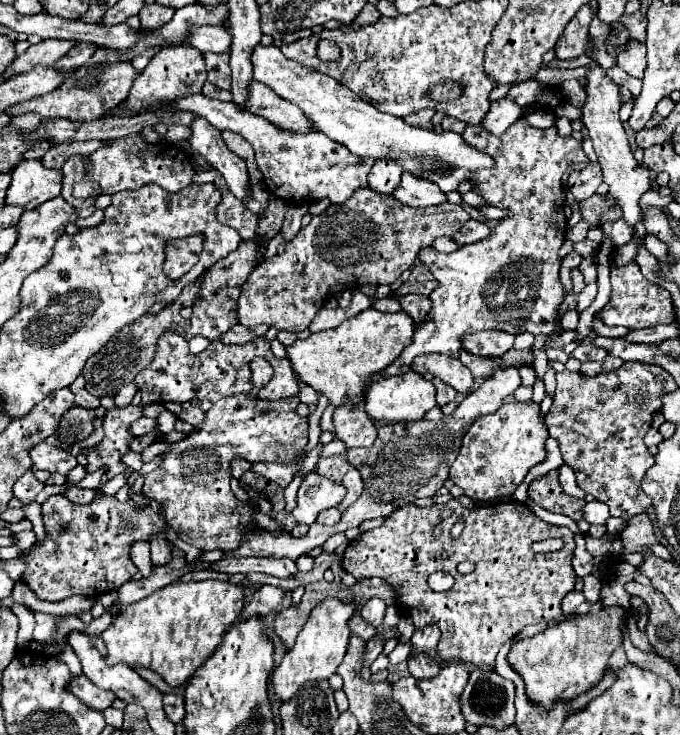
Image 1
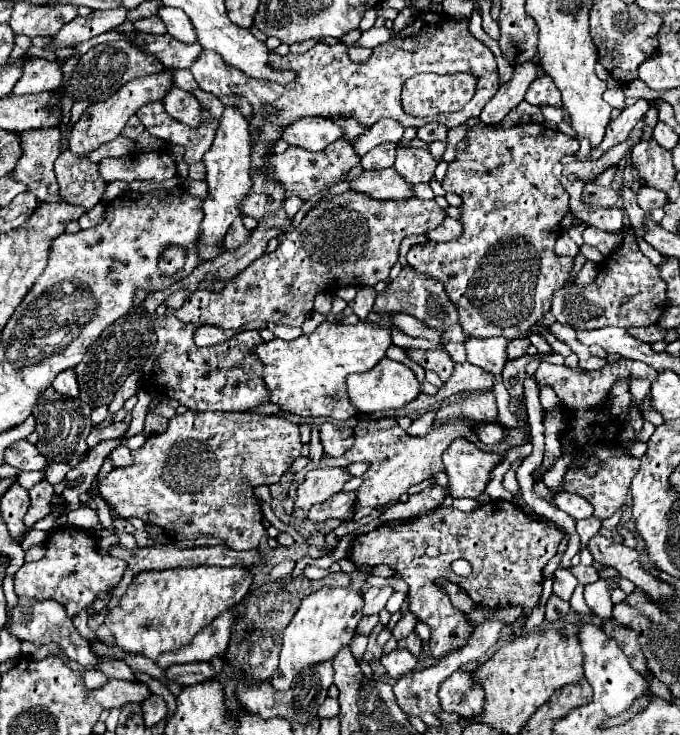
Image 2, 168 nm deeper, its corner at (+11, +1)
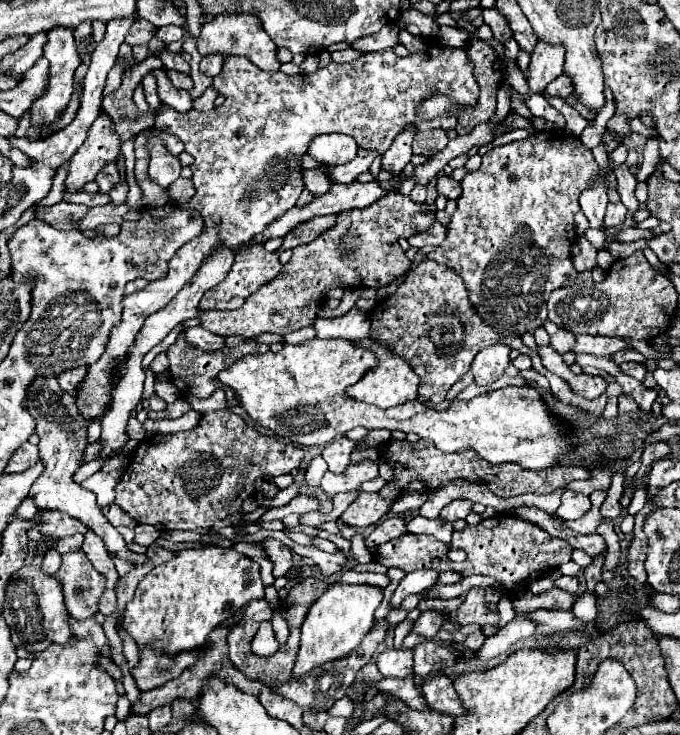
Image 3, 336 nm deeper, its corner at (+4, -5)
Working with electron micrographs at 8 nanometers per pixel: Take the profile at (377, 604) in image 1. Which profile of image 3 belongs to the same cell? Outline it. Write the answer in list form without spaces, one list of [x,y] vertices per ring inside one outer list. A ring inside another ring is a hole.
[[[417,570],[417,572],[407,574],[399,582],[399,586],[391,598],[391,604],[397,608],[407,594],[419,594],[419,592],[431,588],[437,582],[437,576],[439,576],[439,570]]]

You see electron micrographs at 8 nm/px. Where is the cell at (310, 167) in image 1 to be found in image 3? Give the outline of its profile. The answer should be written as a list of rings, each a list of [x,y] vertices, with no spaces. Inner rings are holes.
[[[323,168],[303,170],[303,182],[305,182],[305,188],[311,190],[315,196],[323,196],[331,186],[331,180]]]

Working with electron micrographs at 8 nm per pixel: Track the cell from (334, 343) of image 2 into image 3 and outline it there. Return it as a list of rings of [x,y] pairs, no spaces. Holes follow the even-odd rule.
[[[313,338],[299,346],[285,344],[277,354],[243,356],[219,374],[219,382],[235,392],[241,408],[253,422],[291,440],[295,446],[327,444],[357,426],[389,432],[403,430],[431,440],[443,452],[475,450],[491,464],[513,462],[523,470],[537,472],[559,466],[575,446],[569,440],[567,424],[549,412],[541,390],[527,384],[505,386],[471,400],[455,400],[441,412],[423,406],[419,400],[387,410],[351,400],[345,388],[363,378],[363,374],[377,364],[375,360],[371,350],[357,348],[349,340]]]

